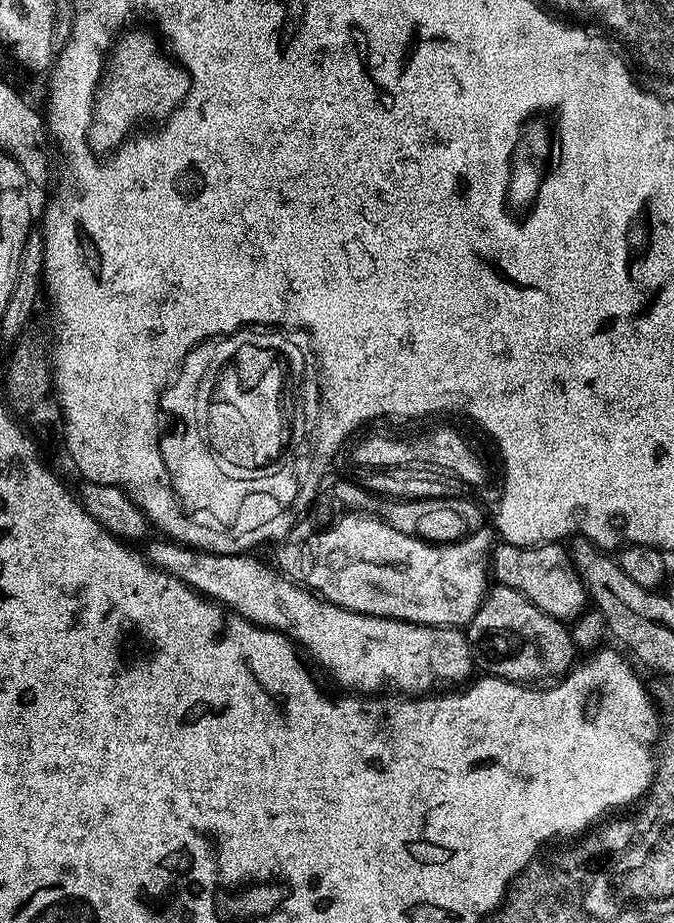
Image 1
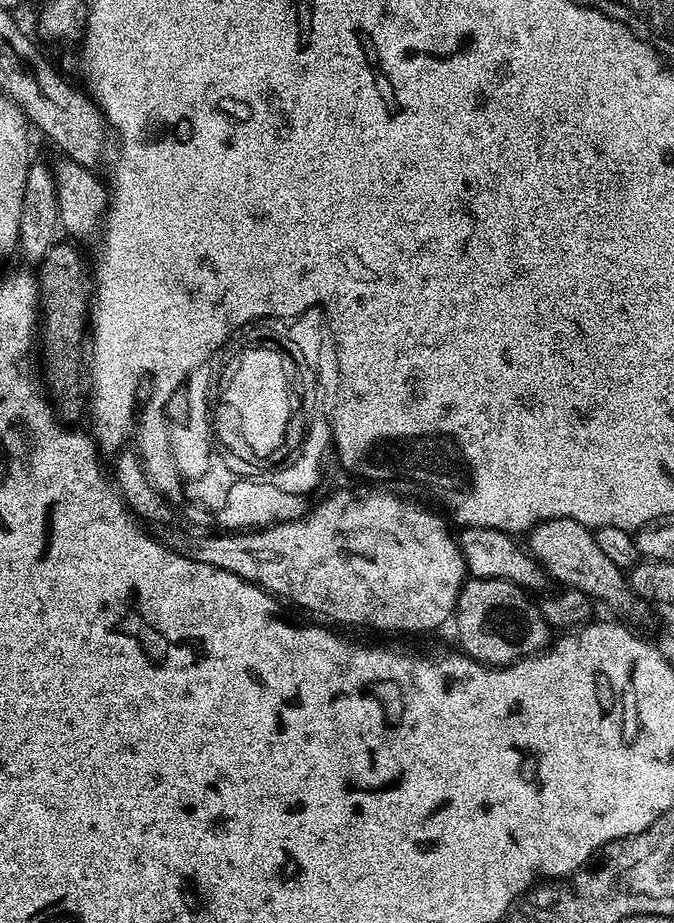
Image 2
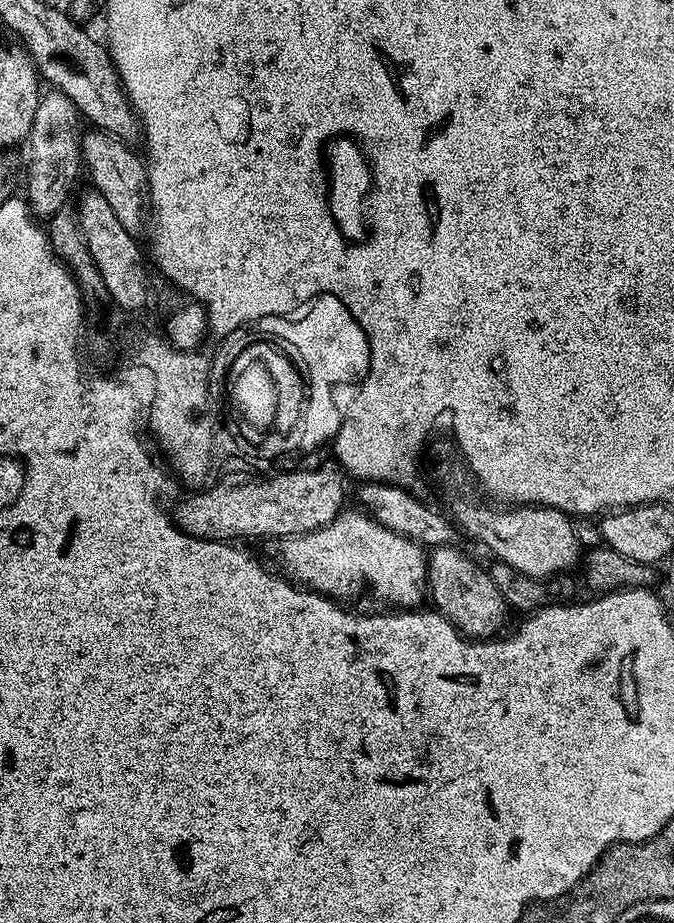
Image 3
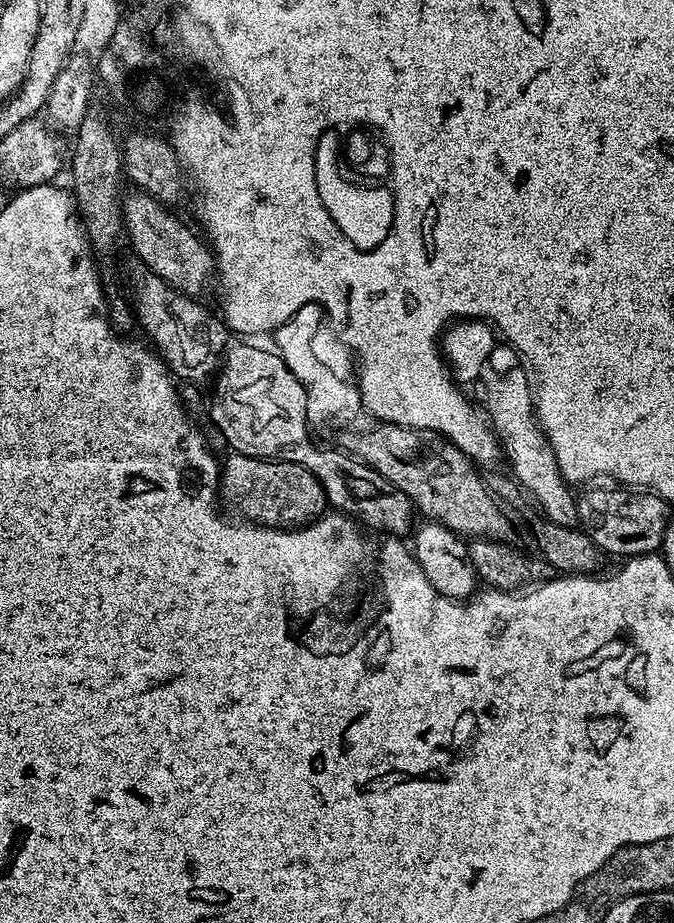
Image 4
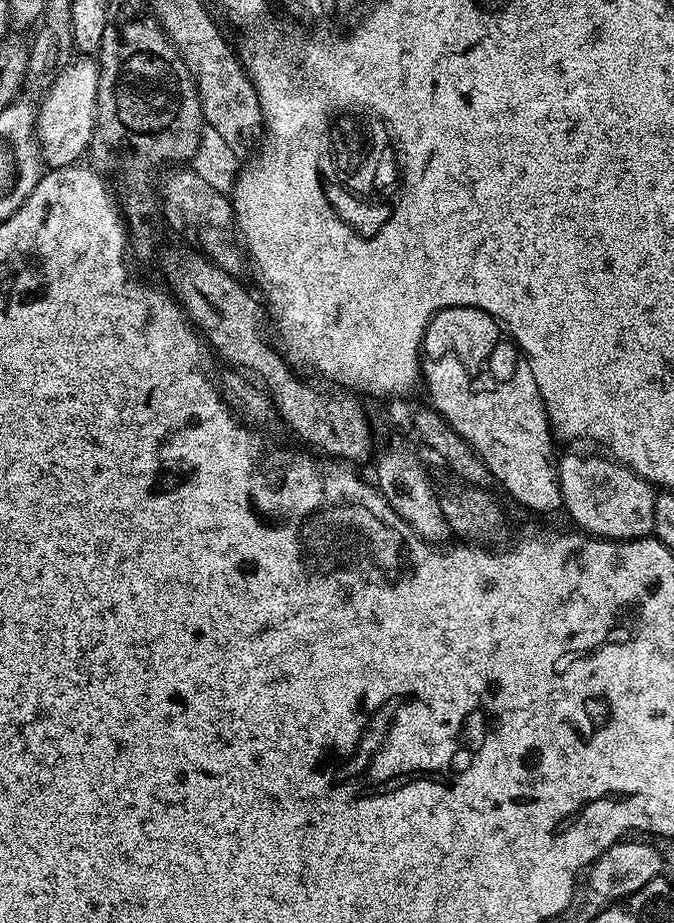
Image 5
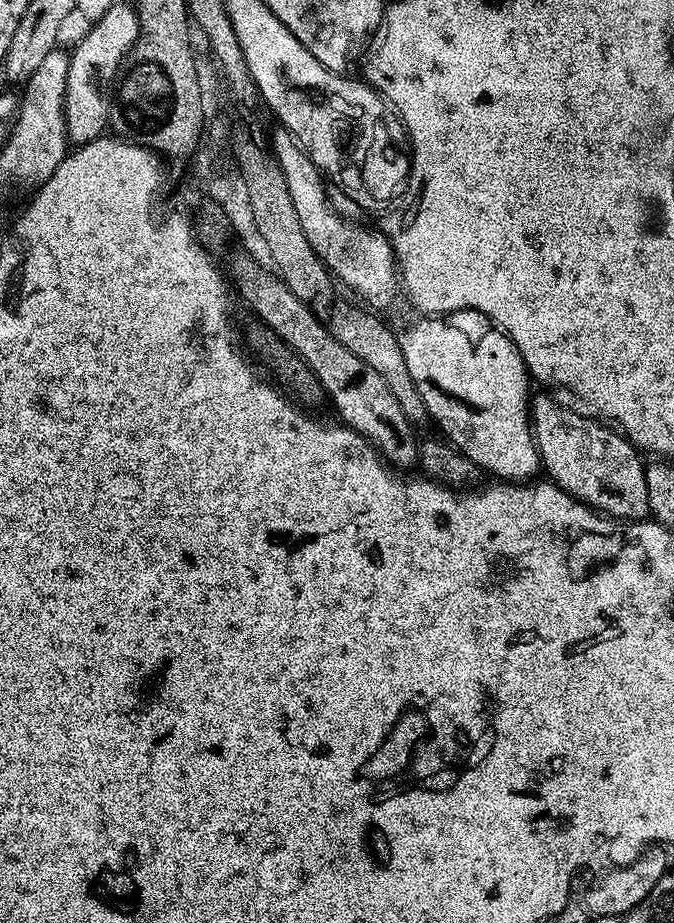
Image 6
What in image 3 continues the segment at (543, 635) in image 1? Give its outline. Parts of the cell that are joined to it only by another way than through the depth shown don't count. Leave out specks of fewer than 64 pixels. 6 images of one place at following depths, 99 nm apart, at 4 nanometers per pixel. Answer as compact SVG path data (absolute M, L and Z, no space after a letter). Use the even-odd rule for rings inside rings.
M456 546L437 547L427 553L428 558L428 586L430 600L433 600L435 611L447 618L459 632L465 637L478 640L496 638L505 631L504 623L508 620L510 609L502 594L498 592L498 586L494 586L491 571L479 568L464 552L459 552Z

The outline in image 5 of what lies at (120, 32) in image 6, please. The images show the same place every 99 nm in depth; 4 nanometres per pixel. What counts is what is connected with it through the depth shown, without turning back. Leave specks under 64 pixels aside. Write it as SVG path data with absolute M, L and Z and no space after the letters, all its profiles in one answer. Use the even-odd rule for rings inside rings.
M73 58L47 85L48 93L36 109L36 140L40 144L41 161L49 169L69 168L87 153L96 121L99 73L100 65L95 59Z

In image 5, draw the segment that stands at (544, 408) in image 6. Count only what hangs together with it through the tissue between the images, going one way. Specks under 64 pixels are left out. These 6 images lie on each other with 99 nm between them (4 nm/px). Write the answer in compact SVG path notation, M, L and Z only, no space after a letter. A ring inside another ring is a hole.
M568 452L559 457L558 478L562 490L562 508L573 520L579 531L598 536L601 540L643 540L654 533L654 502L657 489L643 480L634 470L630 470L619 460L613 460L607 455L579 456L576 452Z

